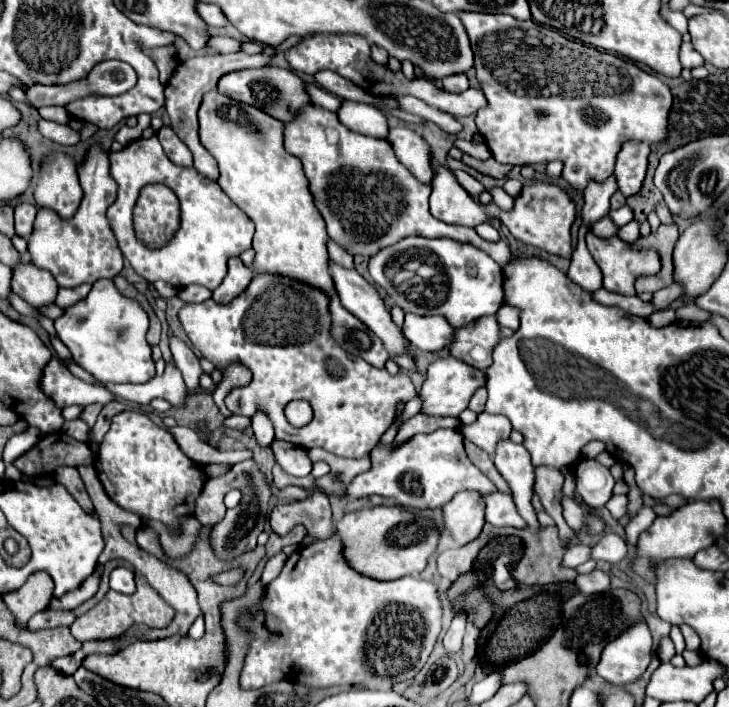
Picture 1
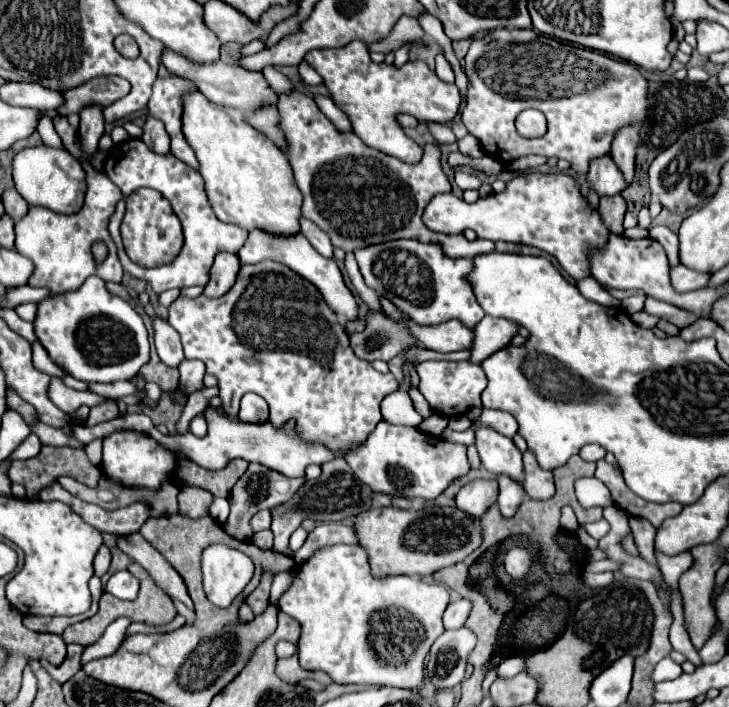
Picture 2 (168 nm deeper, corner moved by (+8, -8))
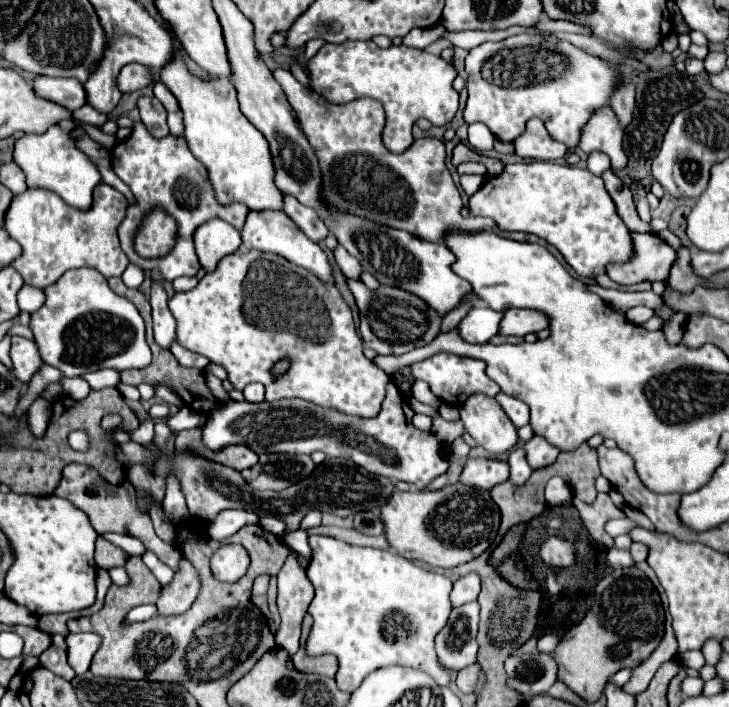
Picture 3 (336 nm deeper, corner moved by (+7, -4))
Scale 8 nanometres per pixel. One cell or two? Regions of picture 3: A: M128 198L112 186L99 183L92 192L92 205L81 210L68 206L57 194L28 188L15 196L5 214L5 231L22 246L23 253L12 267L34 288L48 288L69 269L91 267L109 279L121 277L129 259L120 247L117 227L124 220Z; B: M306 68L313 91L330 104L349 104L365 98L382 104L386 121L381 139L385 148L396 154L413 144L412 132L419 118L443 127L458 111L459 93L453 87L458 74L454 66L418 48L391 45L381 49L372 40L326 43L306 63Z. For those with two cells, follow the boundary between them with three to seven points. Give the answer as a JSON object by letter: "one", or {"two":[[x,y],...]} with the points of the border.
{"A":"one","B":"one"}

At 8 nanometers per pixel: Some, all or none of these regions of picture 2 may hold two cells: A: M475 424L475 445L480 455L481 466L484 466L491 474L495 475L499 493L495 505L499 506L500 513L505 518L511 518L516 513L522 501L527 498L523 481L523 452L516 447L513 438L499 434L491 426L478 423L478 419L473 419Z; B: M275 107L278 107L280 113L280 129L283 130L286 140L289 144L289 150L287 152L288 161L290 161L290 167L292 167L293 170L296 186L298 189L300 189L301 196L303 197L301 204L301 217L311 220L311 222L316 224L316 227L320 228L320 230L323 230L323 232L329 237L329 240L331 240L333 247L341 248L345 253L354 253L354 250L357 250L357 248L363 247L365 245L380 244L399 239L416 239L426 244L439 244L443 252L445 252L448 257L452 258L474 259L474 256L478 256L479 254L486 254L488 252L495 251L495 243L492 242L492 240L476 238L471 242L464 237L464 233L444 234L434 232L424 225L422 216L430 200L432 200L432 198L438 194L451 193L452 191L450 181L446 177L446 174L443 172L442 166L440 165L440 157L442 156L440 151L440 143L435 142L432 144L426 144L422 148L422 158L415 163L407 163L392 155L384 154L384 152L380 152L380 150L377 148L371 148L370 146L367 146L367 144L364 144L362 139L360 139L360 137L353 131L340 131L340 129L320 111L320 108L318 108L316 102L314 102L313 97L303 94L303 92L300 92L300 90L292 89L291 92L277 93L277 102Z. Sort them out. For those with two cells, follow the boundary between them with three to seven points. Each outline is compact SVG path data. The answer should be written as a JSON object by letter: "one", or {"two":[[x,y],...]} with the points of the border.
{"A":{"two":[[496,478],[504,474],[522,483]]},"B":"one"}

